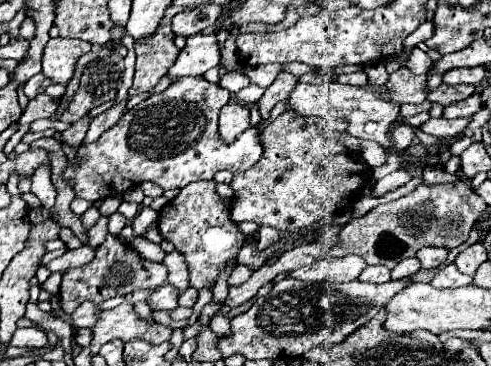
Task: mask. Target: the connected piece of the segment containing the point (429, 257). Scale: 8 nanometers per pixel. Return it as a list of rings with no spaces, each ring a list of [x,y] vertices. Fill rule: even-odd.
[[[423,247],[417,253],[417,259],[421,261],[421,267],[431,269],[431,267],[439,267],[447,257],[447,249],[439,249],[439,247]]]

